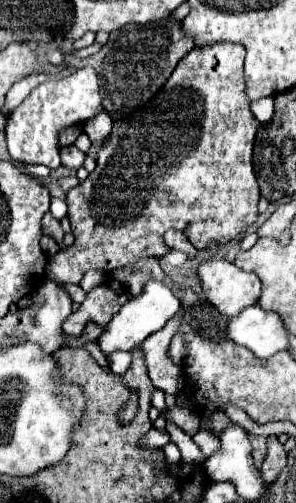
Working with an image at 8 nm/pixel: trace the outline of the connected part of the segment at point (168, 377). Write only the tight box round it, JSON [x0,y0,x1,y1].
[141,317,185,411]

